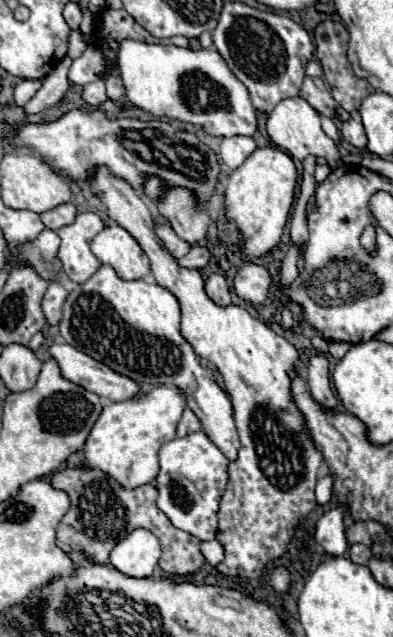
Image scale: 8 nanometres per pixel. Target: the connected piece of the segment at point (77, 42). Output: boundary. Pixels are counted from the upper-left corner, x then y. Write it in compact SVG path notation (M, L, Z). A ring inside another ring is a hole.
M71 31L71 35L69 35L69 57L71 59L77 59L77 57L81 57L81 53L87 49L87 45L85 45L85 41L83 41L83 37L81 37L81 33L79 31Z

